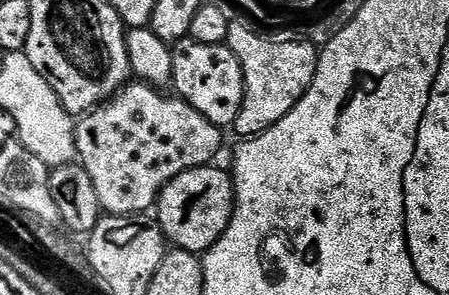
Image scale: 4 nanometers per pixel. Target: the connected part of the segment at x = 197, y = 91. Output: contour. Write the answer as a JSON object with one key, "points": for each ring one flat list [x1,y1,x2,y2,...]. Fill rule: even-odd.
{"points":[[181,39,171,47,171,73,172,90,184,103,191,105,195,113,203,113,211,125,232,128,235,117,239,117,239,109,243,109,245,82,243,65,239,65,239,57,235,57,228,45,199,45,194,39]]}

